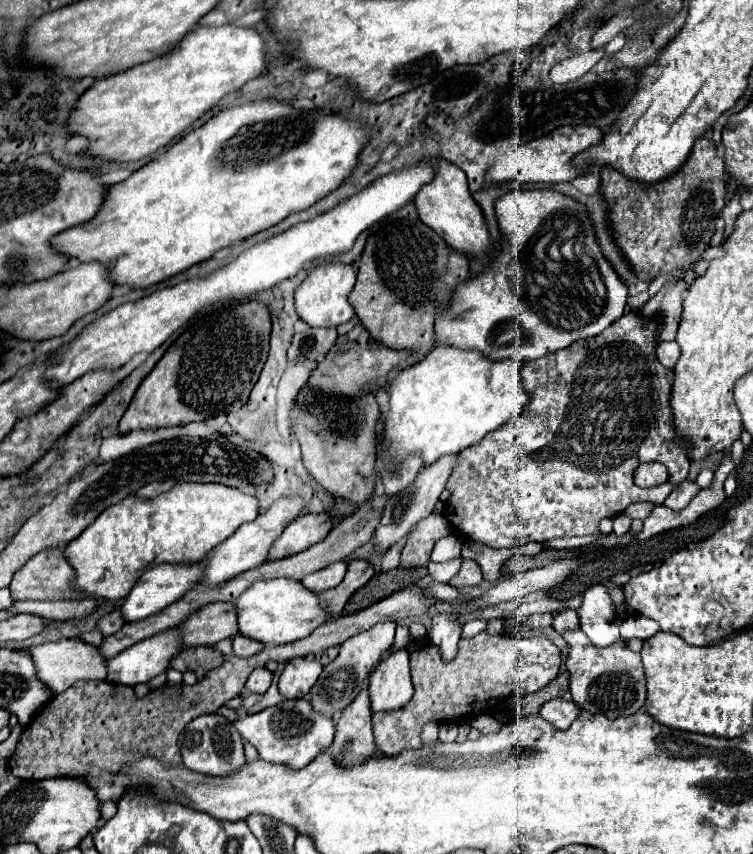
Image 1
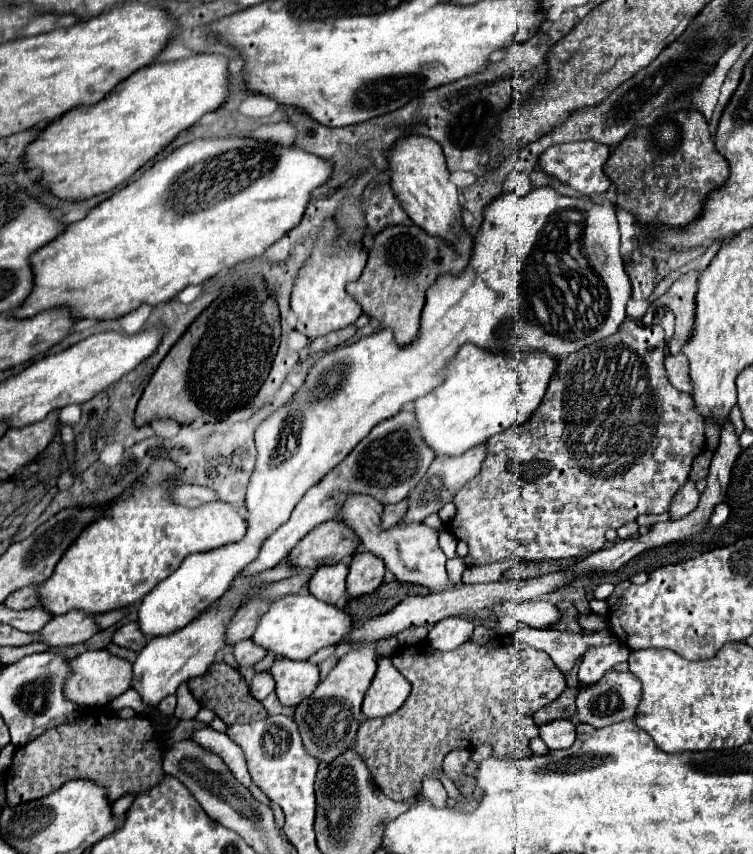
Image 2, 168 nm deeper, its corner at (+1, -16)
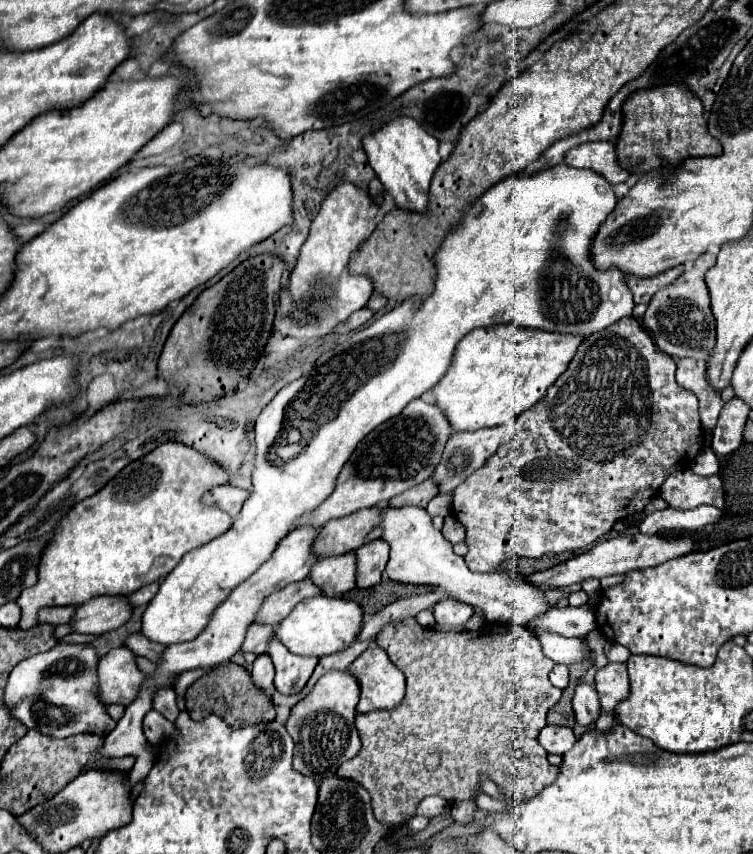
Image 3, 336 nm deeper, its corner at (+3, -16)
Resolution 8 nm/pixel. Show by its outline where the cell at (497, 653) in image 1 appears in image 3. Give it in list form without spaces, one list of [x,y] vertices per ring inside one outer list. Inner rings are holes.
[[[413,618],[405,620],[405,622],[397,622],[397,624],[389,624],[375,640],[389,656],[389,660],[399,668],[403,670],[405,678],[407,678],[407,694],[403,698],[403,704],[399,708],[393,708],[389,712],[367,712],[367,714],[357,714],[357,720],[355,720],[355,726],[359,730],[359,736],[361,736],[361,750],[355,758],[343,762],[339,766],[339,774],[341,776],[347,776],[347,778],[353,778],[357,780],[359,784],[365,784],[365,788],[369,790],[371,794],[371,800],[373,800],[373,812],[375,812],[375,818],[377,820],[383,820],[385,824],[391,824],[391,826],[401,826],[409,816],[413,816],[415,812],[415,806],[419,804],[421,798],[425,796],[431,796],[431,794],[437,794],[437,796],[443,796],[451,802],[457,802],[457,800],[471,800],[479,788],[479,776],[481,772],[487,772],[489,778],[507,790],[507,796],[511,796],[511,800],[527,800],[527,796],[533,796],[535,792],[539,792],[539,788],[543,788],[543,784],[551,784],[551,780],[555,780],[557,776],[557,766],[549,764],[547,762],[547,752],[545,748],[539,744],[537,736],[541,732],[541,728],[547,724],[545,722],[545,716],[547,716],[547,710],[559,702],[563,690],[555,688],[551,682],[549,682],[549,672],[551,668],[555,666],[545,654],[543,654],[543,648],[541,648],[541,642],[537,640],[535,634],[531,634],[527,628],[523,626],[515,626],[515,624],[485,624],[481,630],[477,632],[459,632],[459,634],[453,634],[453,632],[439,632],[439,630],[429,630],[429,628],[421,628]],[[437,752],[441,756],[441,762],[435,770],[427,770],[425,766],[425,760],[429,754]]]

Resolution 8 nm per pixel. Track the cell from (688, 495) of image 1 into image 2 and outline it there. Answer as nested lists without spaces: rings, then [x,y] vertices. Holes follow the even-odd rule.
[[[687,480],[679,490],[677,490],[677,496],[673,496],[673,502],[671,502],[671,508],[669,508],[669,514],[671,514],[671,520],[679,520],[683,516],[687,516],[689,512],[693,512],[699,504],[699,490],[695,486],[693,480]]]

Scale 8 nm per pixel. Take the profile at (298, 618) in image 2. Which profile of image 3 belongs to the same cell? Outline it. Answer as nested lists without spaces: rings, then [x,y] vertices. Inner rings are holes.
[[[313,596],[299,602],[291,610],[291,614],[277,624],[273,636],[279,638],[293,654],[321,658],[347,648],[361,630],[361,618],[363,618],[363,612],[357,602],[327,598],[327,596]]]

